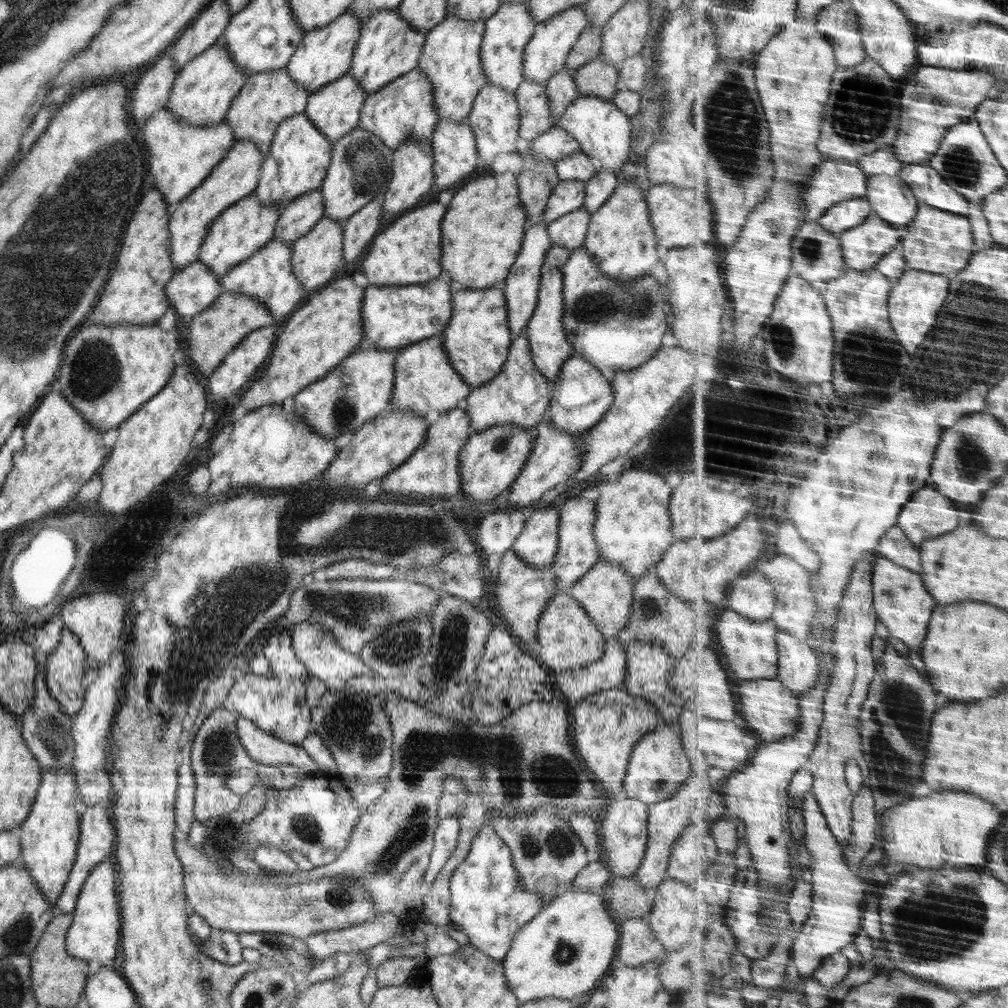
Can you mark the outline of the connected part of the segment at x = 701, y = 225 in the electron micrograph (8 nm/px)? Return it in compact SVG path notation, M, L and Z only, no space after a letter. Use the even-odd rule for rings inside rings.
M650 184L646 191L646 203L660 251L696 246L699 243L711 244L714 240L716 216L709 190L682 188L672 184Z

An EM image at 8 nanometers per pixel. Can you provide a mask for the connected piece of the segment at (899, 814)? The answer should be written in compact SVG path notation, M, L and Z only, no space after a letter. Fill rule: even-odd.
M938 792L932 796L914 797L907 800L899 807L891 808L881 818L881 840L883 840L883 850L885 851L885 862L899 862L908 864L909 870L920 868L944 869L946 864L956 864L956 866L971 866L972 864L984 864L986 852L991 846L992 836L996 834L996 828L1002 825L1002 814L998 808L984 798L968 792Z

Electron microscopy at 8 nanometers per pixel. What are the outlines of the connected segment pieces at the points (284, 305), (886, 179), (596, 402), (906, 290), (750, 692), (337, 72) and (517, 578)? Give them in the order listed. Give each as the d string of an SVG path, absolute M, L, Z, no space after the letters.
M273 238L255 255L243 260L221 277L222 293L239 292L263 302L269 313L281 325L286 317L298 308L300 299L306 295L300 281L296 279L296 274L292 273L292 251L291 243Z
M871 175L866 198L871 202L874 214L879 214L884 220L898 225L909 225L914 222L922 205L914 189L900 175Z
M568 357L560 368L557 379L552 384L551 403L547 410L547 418L552 421L552 425L568 434L586 434L590 427L598 424L604 418L613 400L610 378L605 377L585 358Z
M910 269L902 276L900 284L894 285L891 294L891 321L908 352L916 352L926 341L938 322L948 297L951 295L952 277Z
M779 679L748 680L738 683L741 717L759 733L762 742L771 743L786 739L803 727L802 700L788 685Z
M347 10L330 24L306 32L285 66L287 73L312 93L342 78L349 72L352 53L359 41L363 22L364 20L360 20L353 11Z
M512 549L503 554L494 596L500 613L502 613L502 620L507 622L508 630L511 631L512 637L517 640L520 649L524 652L536 648L540 616L542 616L544 608L547 608L548 600L556 593L560 593L560 590L555 587L555 574L550 566L534 568L531 564L526 564Z

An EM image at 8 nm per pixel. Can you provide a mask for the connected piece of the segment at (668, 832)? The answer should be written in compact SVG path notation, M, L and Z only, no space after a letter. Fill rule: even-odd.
M709 762L692 763L691 775L680 785L672 798L647 805L647 843L643 859L634 876L646 890L655 890L667 877L667 866L672 845L684 828L694 821L711 820L720 815L719 798L722 794L722 776Z

